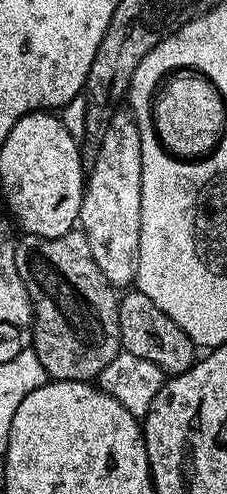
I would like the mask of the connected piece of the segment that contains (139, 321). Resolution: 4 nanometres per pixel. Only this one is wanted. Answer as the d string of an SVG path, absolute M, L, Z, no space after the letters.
M137 291L123 292L118 310L120 311L120 339L125 352L140 355L140 359L149 359L166 375L183 373L191 369L196 360L194 341L171 317L164 315L164 311L160 311L160 307L156 307L156 303L148 299L148 295Z

